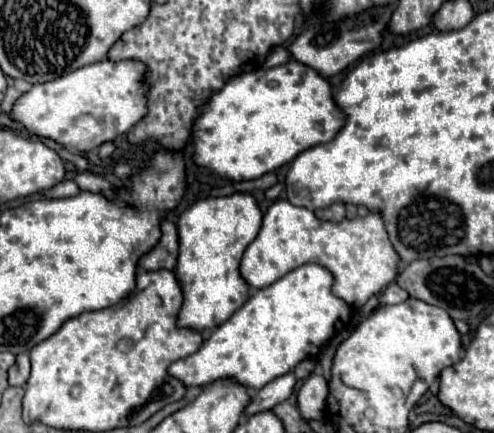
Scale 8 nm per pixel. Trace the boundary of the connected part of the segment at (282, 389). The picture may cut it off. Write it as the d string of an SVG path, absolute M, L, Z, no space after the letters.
M289 372L289 374L283 374L279 378L275 378L273 382L269 382L267 386L263 386L251 400L251 404L247 406L245 410L245 416L251 416L251 414L257 414L257 412L263 412L263 410L271 410L275 408L279 402L285 402L291 394L293 394L293 388L295 388L295 374Z

